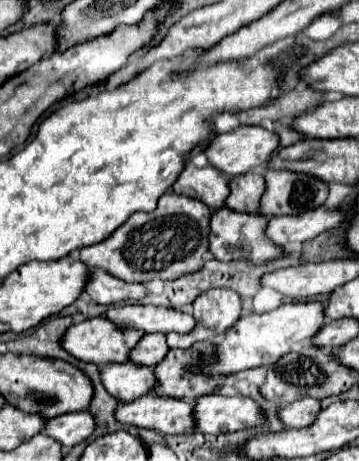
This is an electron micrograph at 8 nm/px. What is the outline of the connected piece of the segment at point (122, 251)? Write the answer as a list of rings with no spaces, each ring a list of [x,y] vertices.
[[[167,191],[153,213],[133,213],[111,237],[83,247],[81,261],[89,269],[103,269],[127,283],[143,283],[155,277],[177,279],[203,267],[201,255],[209,249],[209,219],[211,209],[203,201]]]

